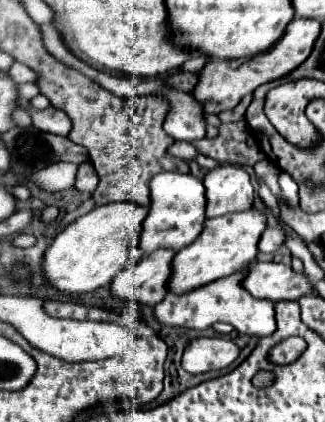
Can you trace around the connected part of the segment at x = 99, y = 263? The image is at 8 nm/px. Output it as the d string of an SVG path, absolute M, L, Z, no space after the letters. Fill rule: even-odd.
M135 202L95 206L91 212L71 222L47 248L43 258L47 280L63 292L91 292L101 286L109 286L119 270L143 256L143 250L139 248L139 238L145 216L147 208ZM133 234L135 244L129 240L133 238Z

